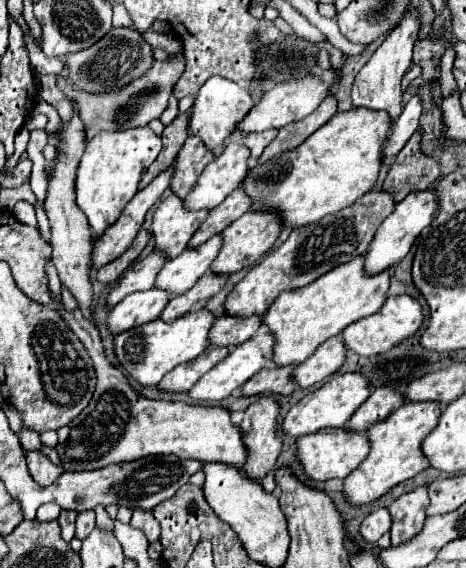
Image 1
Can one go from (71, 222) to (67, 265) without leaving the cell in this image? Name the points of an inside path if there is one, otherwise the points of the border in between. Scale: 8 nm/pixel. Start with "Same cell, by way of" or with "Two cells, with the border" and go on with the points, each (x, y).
Same cell, by way of (79, 244)

